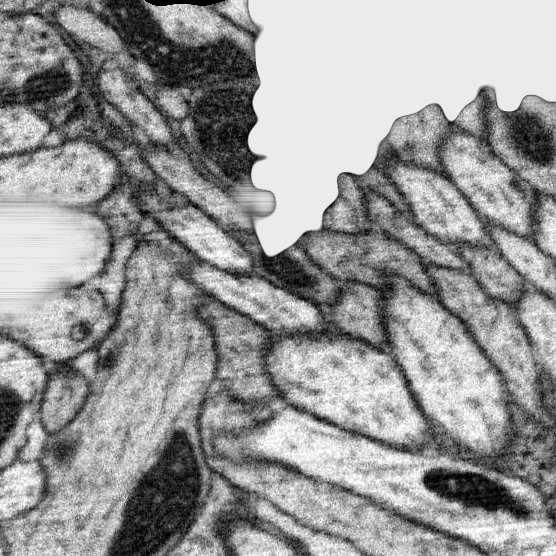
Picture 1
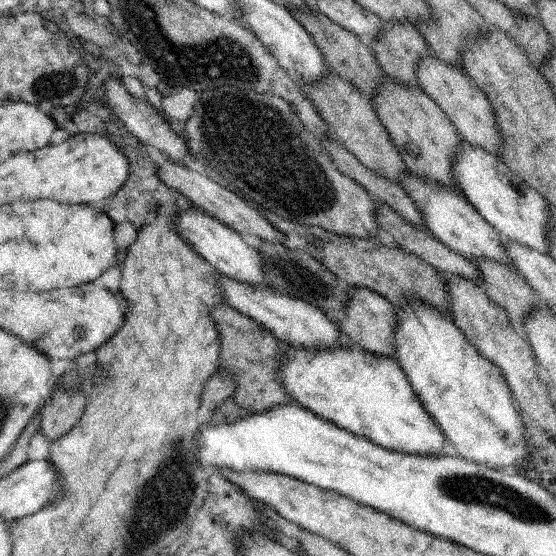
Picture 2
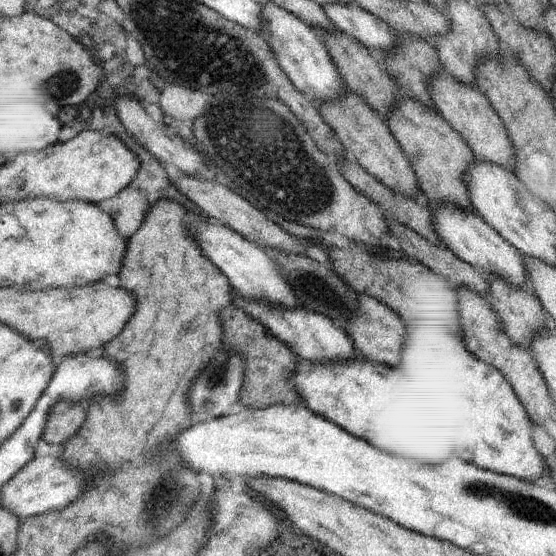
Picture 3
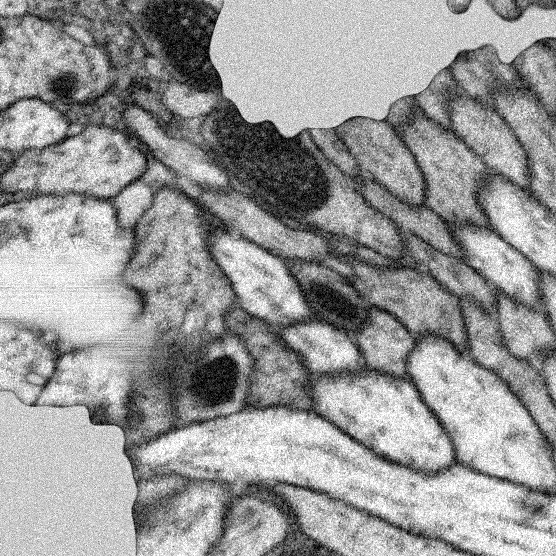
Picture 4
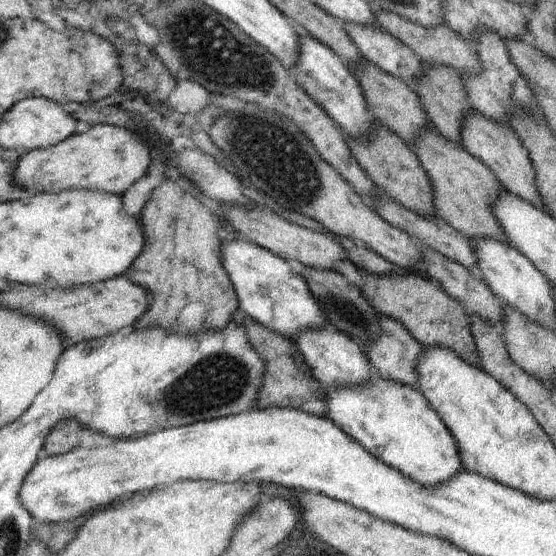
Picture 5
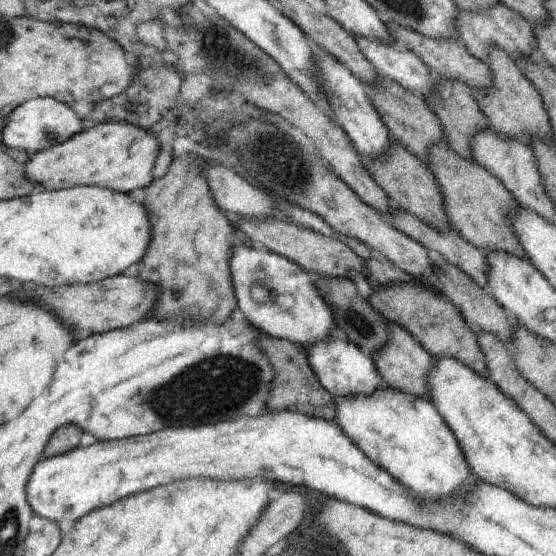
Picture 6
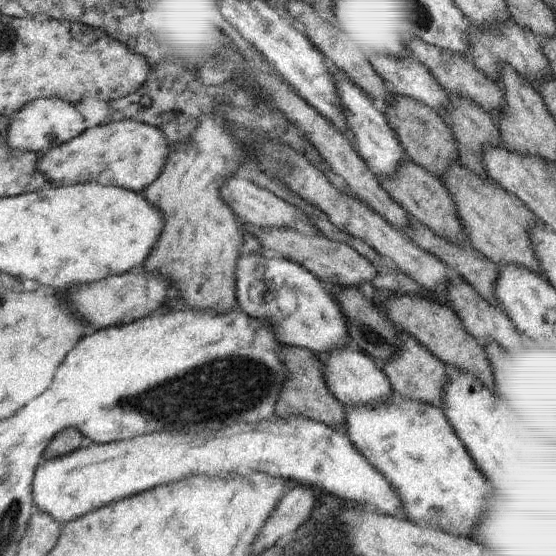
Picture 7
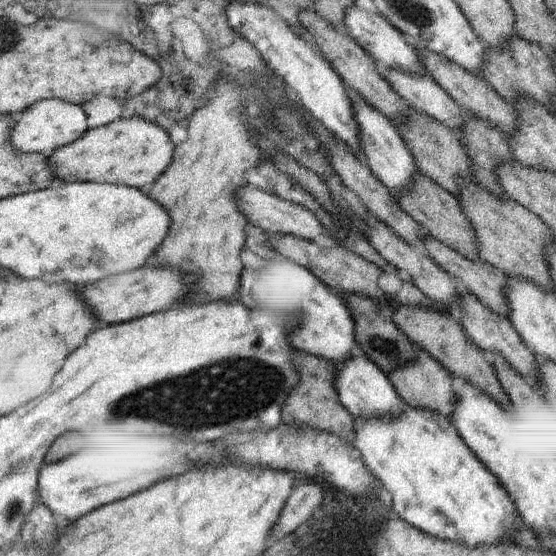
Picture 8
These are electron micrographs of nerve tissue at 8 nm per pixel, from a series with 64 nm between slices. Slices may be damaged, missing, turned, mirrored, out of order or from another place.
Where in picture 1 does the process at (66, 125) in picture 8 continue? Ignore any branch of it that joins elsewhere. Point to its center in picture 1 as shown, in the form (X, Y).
(12, 129)

